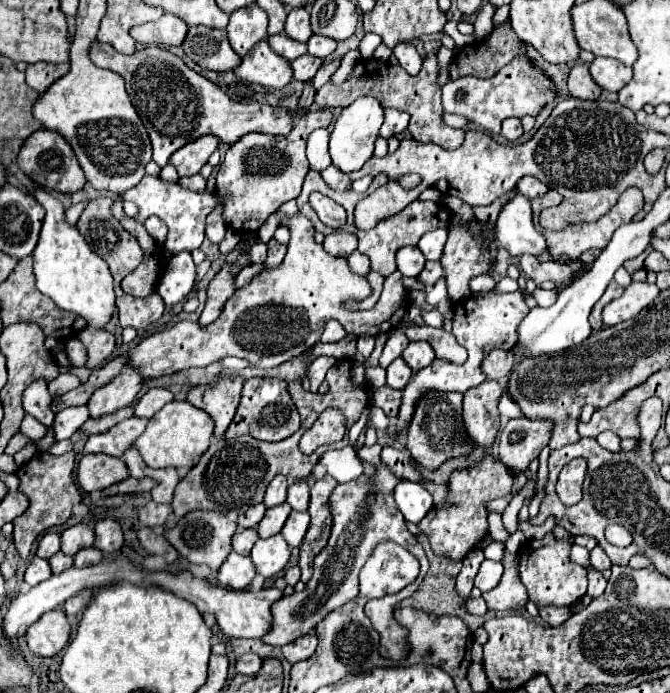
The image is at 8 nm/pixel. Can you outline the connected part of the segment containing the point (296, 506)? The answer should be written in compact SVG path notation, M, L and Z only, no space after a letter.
M294 481L288 487L288 503L294 511L306 511L308 509L308 501L310 501L310 487L308 481Z

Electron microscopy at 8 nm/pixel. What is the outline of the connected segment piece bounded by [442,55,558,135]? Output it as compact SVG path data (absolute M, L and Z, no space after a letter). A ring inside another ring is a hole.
M528 55L514 57L492 79L460 77L460 79L454 79L454 81L450 81L442 87L444 111L466 117L470 123L478 125L482 131L486 131L490 135L500 133L502 119L506 119L506 117L524 117L524 115L536 117L556 97L558 97L558 89L556 89L552 77L546 73L546 69L542 69ZM460 89L466 91L466 99L462 103L456 101L456 91L460 91ZM494 113L496 113L496 123L494 123Z

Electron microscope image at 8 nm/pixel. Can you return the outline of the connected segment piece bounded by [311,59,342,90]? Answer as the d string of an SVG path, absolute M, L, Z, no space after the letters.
M335 59L330 63L323 65L316 73L314 79L312 80L312 86L315 90L318 90L322 85L327 83L330 80L330 77L333 75L334 71L339 67L342 59Z

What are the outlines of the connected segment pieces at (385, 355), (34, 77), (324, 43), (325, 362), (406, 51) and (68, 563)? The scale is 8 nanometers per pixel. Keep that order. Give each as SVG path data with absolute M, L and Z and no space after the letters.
M394 329L394 333L390 335L384 351L382 351L382 357L380 357L380 367L388 367L394 359L398 359L402 355L402 351L406 349L408 345L408 337L404 335L404 329Z
M32 63L26 69L26 83L32 89L36 89L36 91L42 93L56 79L60 79L62 75L66 75L68 69L70 69L70 65L66 65L66 63L60 63L60 65L54 65L54 63Z
M312 35L306 45L308 45L308 53L320 59L326 59L336 49L336 41L330 37L322 37L322 35Z
M319 356L310 363L310 367L308 367L308 379L310 379L310 387L312 387L314 393L316 393L318 387L322 385L326 371L334 366L336 362L337 359L334 359L334 357Z
M400 43L398 47L392 49L394 55L398 57L400 65L410 73L410 75L416 75L420 71L420 65L422 65L422 59L416 51L416 47L412 43Z
M58 551L56 555L50 557L50 567L52 567L52 573L54 573L54 575L60 575L64 569L68 569L68 567L72 567L72 565L74 565L74 559L72 559L70 555L62 553L62 551Z

